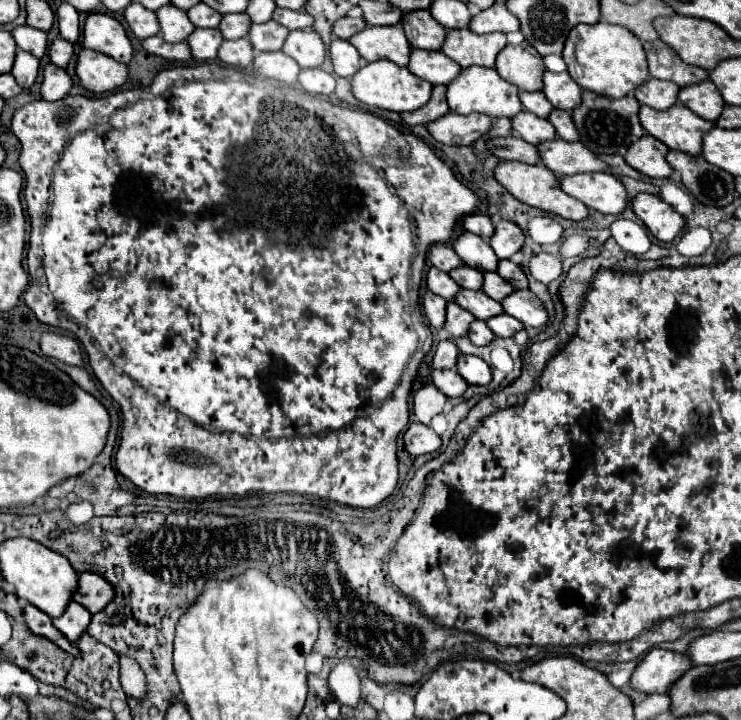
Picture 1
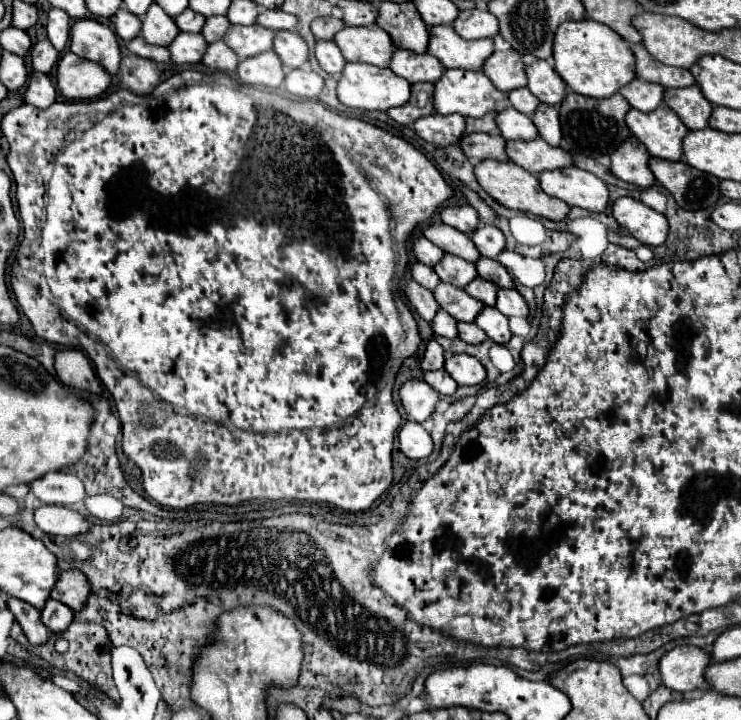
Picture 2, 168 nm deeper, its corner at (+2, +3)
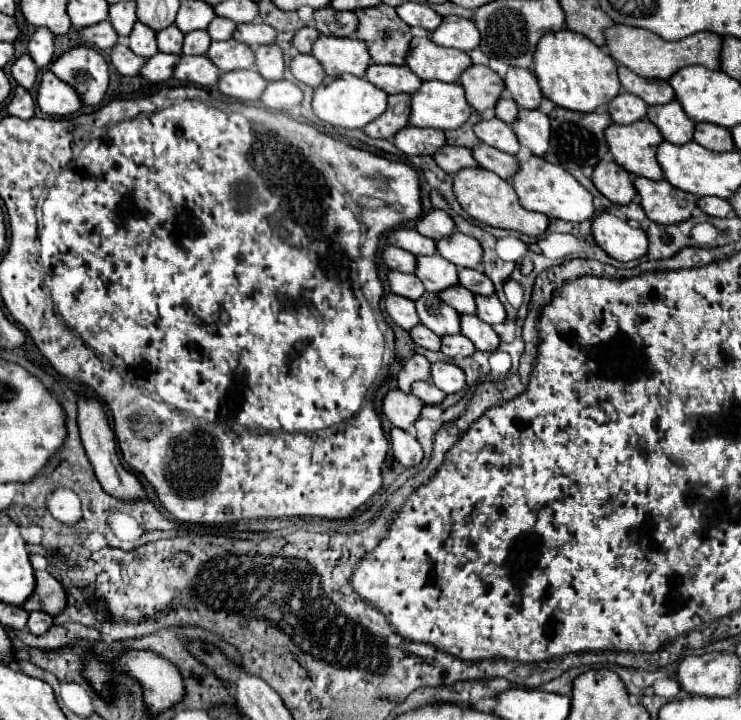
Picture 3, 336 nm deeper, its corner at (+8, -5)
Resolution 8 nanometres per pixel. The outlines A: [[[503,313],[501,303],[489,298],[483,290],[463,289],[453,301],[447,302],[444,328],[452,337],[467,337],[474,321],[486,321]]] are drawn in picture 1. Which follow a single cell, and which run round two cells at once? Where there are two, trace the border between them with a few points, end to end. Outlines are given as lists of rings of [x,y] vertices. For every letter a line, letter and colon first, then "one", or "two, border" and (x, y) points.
A: two, border (452, 301), (470, 311), (477, 318)

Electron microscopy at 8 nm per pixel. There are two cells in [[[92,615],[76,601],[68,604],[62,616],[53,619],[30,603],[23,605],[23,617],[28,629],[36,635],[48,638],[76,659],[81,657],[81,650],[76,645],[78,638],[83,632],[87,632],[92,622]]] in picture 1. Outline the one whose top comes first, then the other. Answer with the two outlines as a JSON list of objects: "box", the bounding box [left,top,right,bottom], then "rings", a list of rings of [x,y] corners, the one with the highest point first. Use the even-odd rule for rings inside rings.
[{"box":[53,601,92,645],"rings":[[[71,601],[62,616],[53,618],[53,624],[72,644],[76,645],[78,638],[90,627],[92,615],[84,606],[76,601]]]},{"box":[23,603,81,659],"rings":[[[25,603],[23,605],[23,617],[31,632],[48,638],[56,646],[66,651],[69,656],[76,657],[76,659],[81,657],[81,650],[79,650],[78,646],[72,644],[58,628],[55,628],[52,617],[45,612],[41,612],[40,608],[36,608],[30,603]]]}]

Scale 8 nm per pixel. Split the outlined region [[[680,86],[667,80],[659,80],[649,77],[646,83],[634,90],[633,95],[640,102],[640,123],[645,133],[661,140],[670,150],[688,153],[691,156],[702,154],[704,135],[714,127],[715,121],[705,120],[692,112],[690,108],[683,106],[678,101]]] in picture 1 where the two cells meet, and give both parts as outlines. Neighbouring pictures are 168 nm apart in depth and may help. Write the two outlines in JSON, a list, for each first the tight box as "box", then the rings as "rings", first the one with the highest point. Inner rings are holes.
[{"box":[633,77,680,110],"rings":[[[649,77],[646,83],[634,90],[633,95],[641,105],[654,110],[667,110],[678,101],[680,86],[667,80]]]},{"box":[639,101,715,156],"rings":[[[680,101],[661,111],[641,105],[639,117],[645,133],[661,140],[668,149],[691,156],[702,154],[704,135],[715,125],[715,121],[698,116]]]}]

